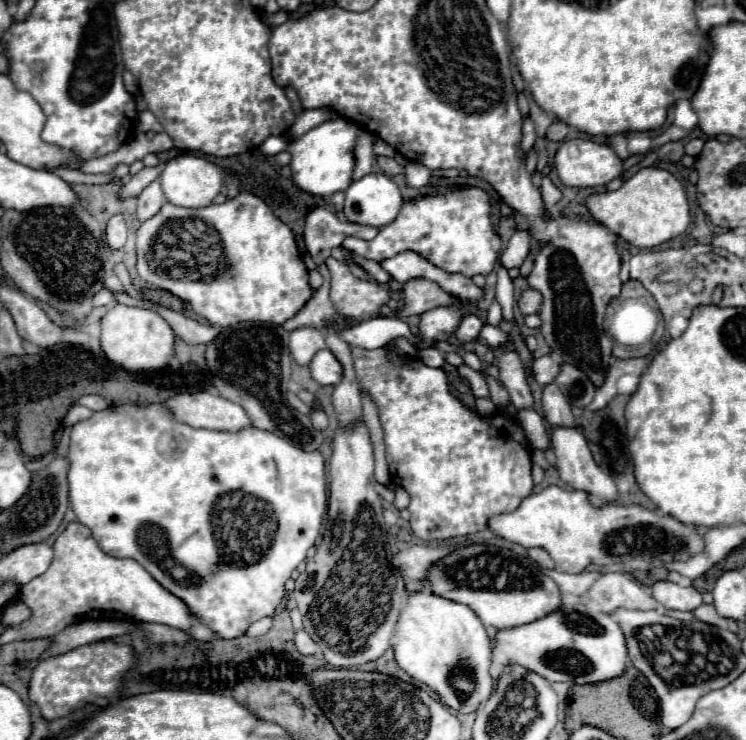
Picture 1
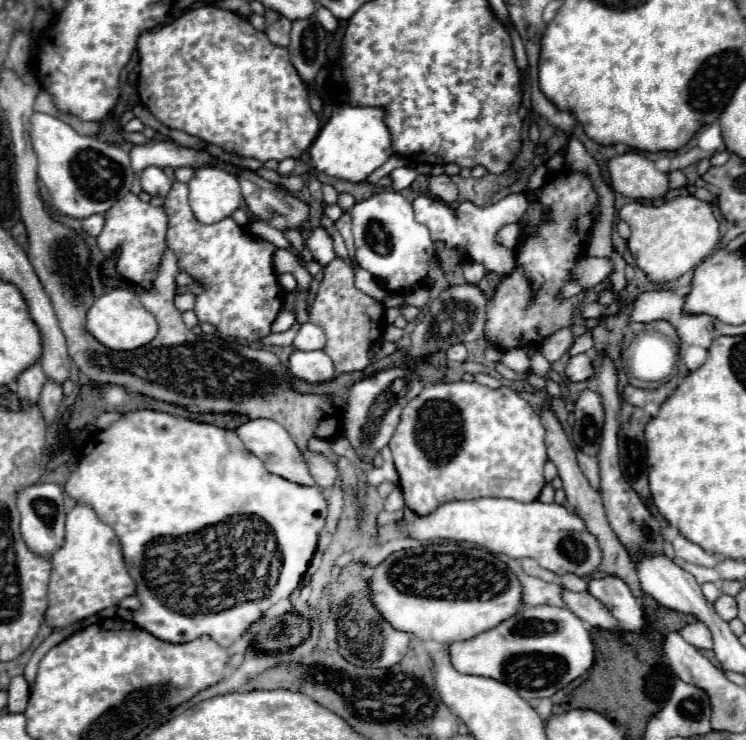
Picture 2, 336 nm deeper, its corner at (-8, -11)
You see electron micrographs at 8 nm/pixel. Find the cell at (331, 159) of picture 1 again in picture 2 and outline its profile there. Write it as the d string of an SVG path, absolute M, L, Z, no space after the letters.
M352 105L336 107L330 121L322 127L322 131L318 133L318 137L310 147L312 169L352 183L364 181L394 153L390 129L384 117L386 117L384 107L352 107Z

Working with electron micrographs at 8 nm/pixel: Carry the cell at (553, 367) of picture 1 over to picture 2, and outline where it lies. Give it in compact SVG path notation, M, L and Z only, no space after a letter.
M580 353L576 357L570 357L566 365L566 377L570 381L586 381L594 377L594 365L592 365L592 353Z

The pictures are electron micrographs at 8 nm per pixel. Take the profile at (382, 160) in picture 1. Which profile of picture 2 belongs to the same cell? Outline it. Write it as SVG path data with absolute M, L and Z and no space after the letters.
M438 175L438 177L430 177L430 191L434 195L438 195L440 199L444 199L446 203L454 203L458 201L458 187L452 183L452 179L448 175Z

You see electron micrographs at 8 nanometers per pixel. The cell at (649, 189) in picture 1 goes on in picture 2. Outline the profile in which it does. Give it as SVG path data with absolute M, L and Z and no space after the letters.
M694 195L676 197L658 207L634 201L620 209L620 219L626 221L632 229L628 249L634 255L636 265L646 273L652 283L658 285L674 281L686 271L694 269L704 257L708 257L716 249L720 241L720 229L712 205L696 199Z

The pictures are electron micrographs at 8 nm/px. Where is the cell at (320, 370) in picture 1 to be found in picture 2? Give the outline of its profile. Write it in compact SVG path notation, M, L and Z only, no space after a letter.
M294 349L288 359L288 369L294 377L308 383L328 381L336 377L332 359L324 351L298 351Z

